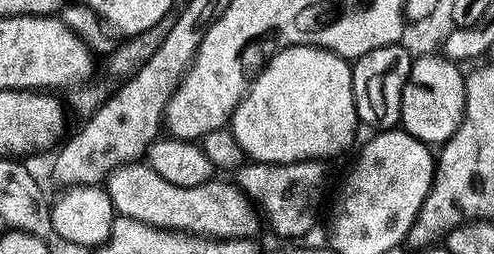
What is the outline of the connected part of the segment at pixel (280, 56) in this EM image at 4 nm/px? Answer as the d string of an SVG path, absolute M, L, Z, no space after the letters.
M289 46L266 61L231 119L235 140L254 162L330 160L357 138L353 68L320 46Z

